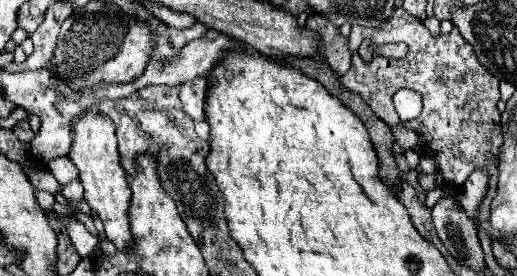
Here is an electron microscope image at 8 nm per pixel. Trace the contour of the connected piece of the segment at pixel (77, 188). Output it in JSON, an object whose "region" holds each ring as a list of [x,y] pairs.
{"region":[[[79,180],[72,181],[71,183],[64,185],[61,193],[66,200],[79,202],[84,199],[84,190]]]}

